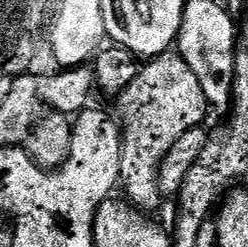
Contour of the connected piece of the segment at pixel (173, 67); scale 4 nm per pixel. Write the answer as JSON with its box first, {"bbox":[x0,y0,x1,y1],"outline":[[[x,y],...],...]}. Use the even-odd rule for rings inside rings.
{"bbox":[119,53,211,213],"outline":[[[166,53],[163,55],[158,55],[156,59],[150,59],[138,70],[135,81],[131,81],[131,85],[127,85],[125,92],[119,96],[119,103],[121,103],[121,119],[119,118],[119,127],[123,132],[123,138],[119,143],[119,183],[123,188],[125,186],[124,198],[128,200],[134,207],[140,209],[145,213],[153,213],[162,206],[160,204],[163,202],[163,196],[161,190],[159,189],[159,169],[161,168],[161,163],[175,145],[175,141],[186,138],[201,122],[205,119],[205,114],[211,111],[207,97],[203,93],[203,85],[199,85],[199,77],[195,77],[195,73],[191,73],[191,65],[187,65],[187,61],[183,61],[183,57],[180,53]]]}

